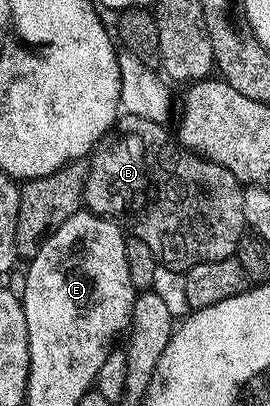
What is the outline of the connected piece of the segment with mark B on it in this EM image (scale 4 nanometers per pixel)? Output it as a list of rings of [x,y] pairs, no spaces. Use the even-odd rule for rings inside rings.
[[[125,114],[119,115],[109,132],[95,144],[94,151],[88,157],[82,202],[94,215],[104,216],[117,222],[130,236],[135,236],[136,238],[140,238],[140,242],[145,242],[148,250],[152,250],[154,259],[158,261],[159,265],[166,267],[167,264],[168,267],[175,268],[179,274],[182,274],[197,264],[228,260],[237,253],[240,238],[247,231],[246,219],[244,218],[244,198],[242,197],[244,188],[231,172],[224,170],[219,164],[213,164],[206,157],[199,156],[179,146],[172,139],[172,136],[172,141],[170,141],[170,136],[165,132],[166,130],[163,125],[152,122],[148,118],[136,118],[135,116],[127,116]]]

